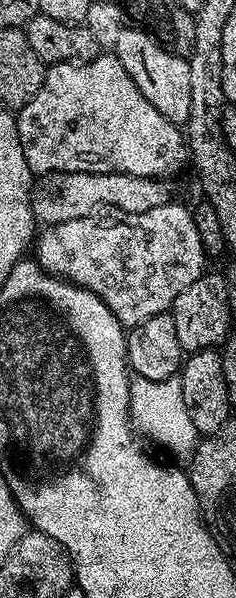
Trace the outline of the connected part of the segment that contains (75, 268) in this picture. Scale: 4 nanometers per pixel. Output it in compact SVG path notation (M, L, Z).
M171 201L142 213L111 210L47 226L43 230L46 232L43 235L41 232L33 244L33 258L49 275L66 279L77 287L87 287L100 297L100 301L112 309L116 321L120 321L123 328L135 327L140 325L140 321L148 321L148 317L167 314L176 297L180 297L180 293L184 293L184 289L207 270L208 254L193 224L191 208L178 202Z

